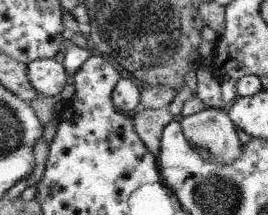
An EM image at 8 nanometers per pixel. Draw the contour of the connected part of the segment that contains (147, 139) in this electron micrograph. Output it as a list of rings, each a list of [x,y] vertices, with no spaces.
[[[139,109],[134,115],[136,132],[140,134],[141,141],[148,146],[149,153],[158,157],[160,152],[160,139],[164,129],[172,123],[175,117],[169,109],[156,110]]]

